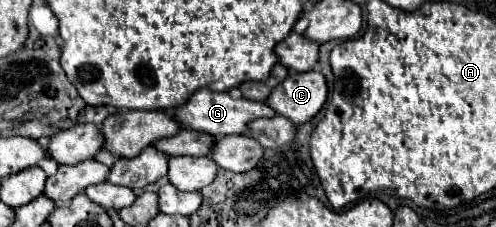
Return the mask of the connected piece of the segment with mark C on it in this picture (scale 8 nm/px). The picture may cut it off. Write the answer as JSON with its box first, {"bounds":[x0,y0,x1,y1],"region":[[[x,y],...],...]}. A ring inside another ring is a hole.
{"bounds":[265,72,327,124],"region":[[[321,72],[293,74],[277,84],[265,104],[269,104],[277,114],[289,118],[293,124],[309,122],[327,100],[327,84]]]}

